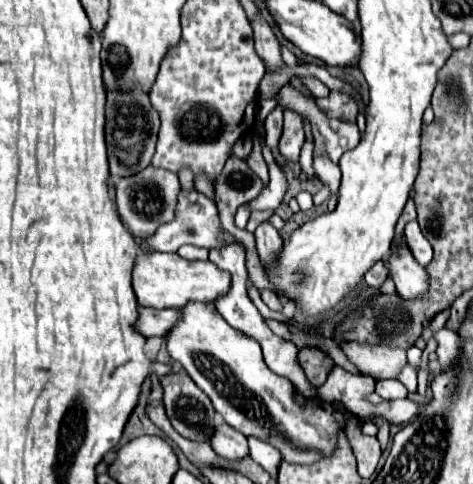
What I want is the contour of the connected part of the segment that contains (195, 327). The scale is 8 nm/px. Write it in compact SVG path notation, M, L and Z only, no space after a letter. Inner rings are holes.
M188 302L184 308L180 308L180 320L166 334L166 348L170 358L180 362L196 386L208 394L216 412L244 436L256 436L274 444L282 452L282 458L292 464L312 464L332 454L332 448L336 446L336 432L344 426L342 414L336 412L330 404L324 408L318 400L308 400L304 408L294 404L292 382L270 372L270 368L264 364L260 344L228 326L214 304Z

